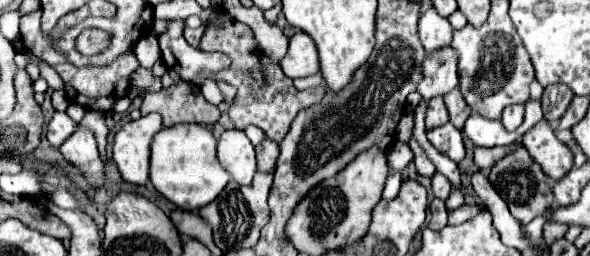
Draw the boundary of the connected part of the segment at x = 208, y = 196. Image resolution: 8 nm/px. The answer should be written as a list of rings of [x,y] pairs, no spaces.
[[[177,124],[163,128],[155,134],[151,144],[151,182],[153,186],[181,210],[199,210],[201,206],[213,202],[231,176],[219,166],[215,156],[217,140],[209,128],[201,124]]]

